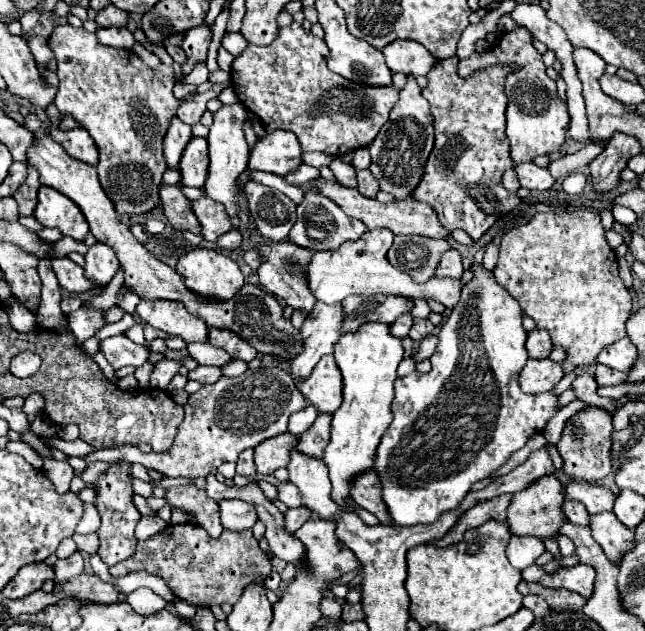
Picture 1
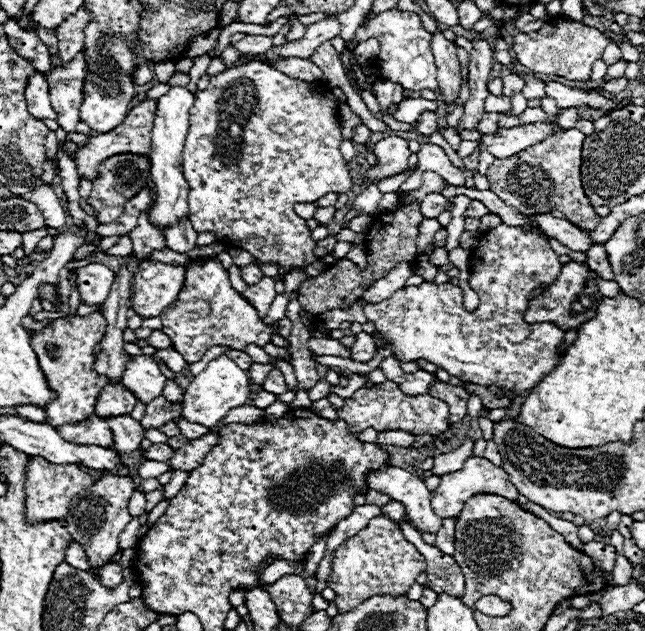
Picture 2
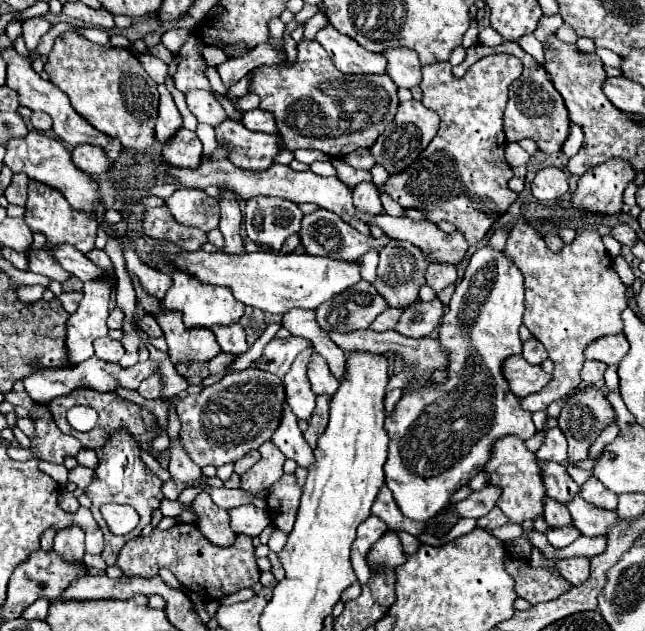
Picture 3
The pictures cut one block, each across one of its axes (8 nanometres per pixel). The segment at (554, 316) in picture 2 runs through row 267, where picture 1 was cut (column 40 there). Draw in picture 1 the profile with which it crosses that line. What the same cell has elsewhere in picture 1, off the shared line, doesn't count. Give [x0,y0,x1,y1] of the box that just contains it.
[2,562,54,600]

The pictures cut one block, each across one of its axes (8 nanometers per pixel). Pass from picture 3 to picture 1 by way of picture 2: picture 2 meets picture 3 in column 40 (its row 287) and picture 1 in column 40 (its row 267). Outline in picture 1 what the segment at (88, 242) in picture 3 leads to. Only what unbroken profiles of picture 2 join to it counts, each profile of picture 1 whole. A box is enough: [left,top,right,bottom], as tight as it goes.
[34,186,88,240]

